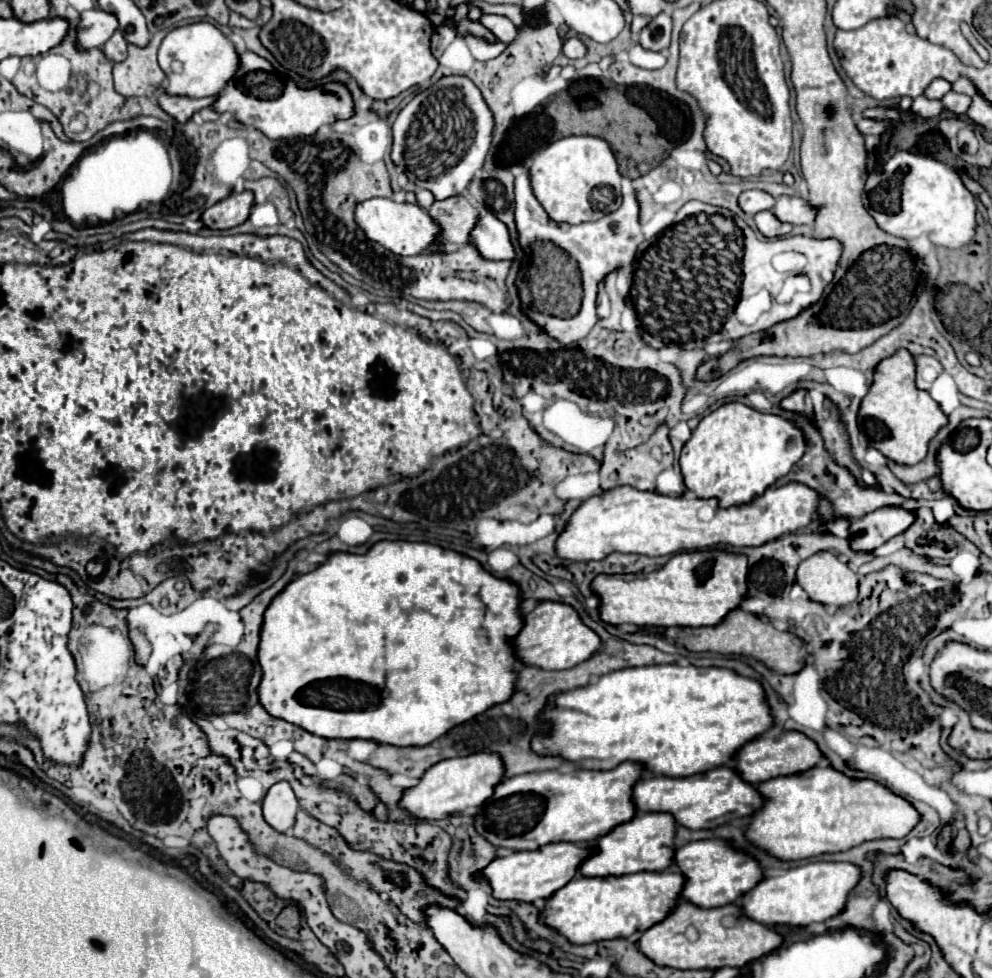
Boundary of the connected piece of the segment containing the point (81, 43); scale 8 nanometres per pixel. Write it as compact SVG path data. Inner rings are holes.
M100 10L82 12L76 32L76 48L78 50L100 48L116 32L116 28L118 28L116 18L108 16L108 12Z

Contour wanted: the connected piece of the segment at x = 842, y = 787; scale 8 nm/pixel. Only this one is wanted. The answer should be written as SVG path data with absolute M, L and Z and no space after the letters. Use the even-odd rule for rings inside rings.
M826 760L810 770L766 780L758 784L756 790L760 792L760 796L764 796L764 804L750 816L744 828L744 836L752 846L768 852L778 860L804 860L828 852L842 852L876 838L904 838L920 820L912 804L892 794L882 784L874 780L850 780L830 768Z

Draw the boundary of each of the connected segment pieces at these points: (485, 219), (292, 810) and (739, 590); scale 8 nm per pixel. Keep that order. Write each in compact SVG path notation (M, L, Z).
M490 212L482 214L472 232L470 242L478 250L478 254L486 260L512 260L514 248L510 244L508 228Z
M278 782L274 784L264 802L262 802L262 810L264 810L264 820L276 830L286 834L294 822L296 822L296 812L298 812L298 804L296 804L296 796L290 788L288 782Z
M726 550L674 554L662 568L644 574L598 574L590 588L600 598L600 620L634 626L712 626L746 598L748 558Z

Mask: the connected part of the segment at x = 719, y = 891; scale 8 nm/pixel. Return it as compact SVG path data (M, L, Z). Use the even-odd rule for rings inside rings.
M724 840L688 842L676 850L674 862L684 876L680 898L690 900L700 908L716 908L736 902L736 896L740 896L740 892L748 892L748 888L752 888L752 884L756 884L762 876L762 870L754 858L730 848Z

